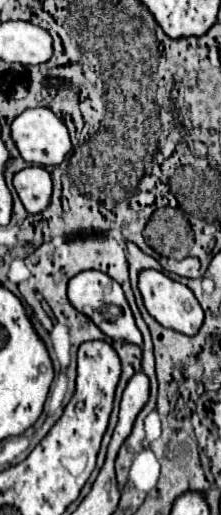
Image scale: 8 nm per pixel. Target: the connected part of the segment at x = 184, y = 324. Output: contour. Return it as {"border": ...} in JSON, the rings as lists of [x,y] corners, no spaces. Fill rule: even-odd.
{"border":[[[143,270],[143,272],[139,274],[139,290],[141,290],[141,294],[143,294],[143,302],[145,302],[147,312],[149,312],[161,326],[171,328],[171,330],[177,330],[177,332],[187,334],[187,336],[193,336],[193,334],[199,332],[205,314],[203,314],[203,308],[199,306],[199,302],[197,302],[197,298],[195,298],[195,294],[193,294],[187,286],[171,280],[171,278],[165,276],[163,272]]]}

